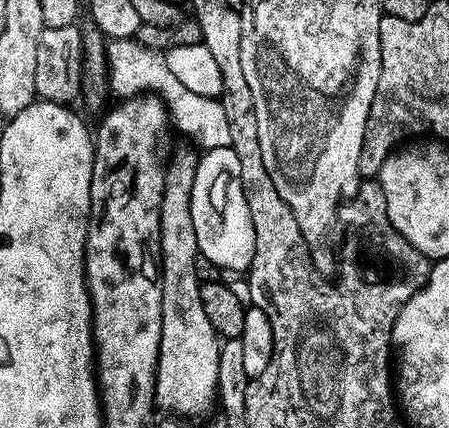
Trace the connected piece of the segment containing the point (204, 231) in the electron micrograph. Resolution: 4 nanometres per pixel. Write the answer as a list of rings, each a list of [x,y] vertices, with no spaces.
[[[230,146],[208,148],[205,153],[199,157],[190,198],[190,214],[199,236],[199,255],[205,258],[212,252],[212,260],[218,267],[243,273],[254,258],[256,235],[243,192],[242,166],[238,154]]]

